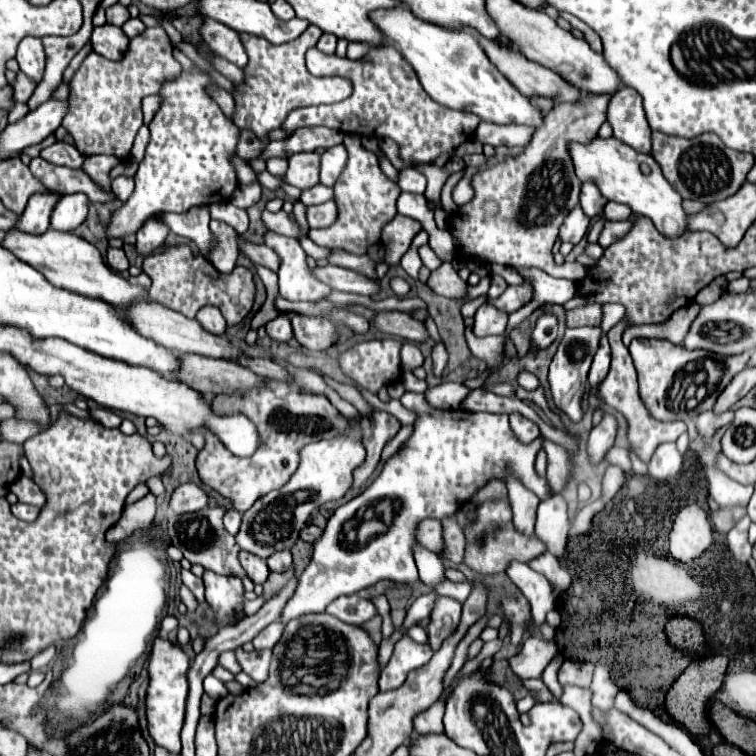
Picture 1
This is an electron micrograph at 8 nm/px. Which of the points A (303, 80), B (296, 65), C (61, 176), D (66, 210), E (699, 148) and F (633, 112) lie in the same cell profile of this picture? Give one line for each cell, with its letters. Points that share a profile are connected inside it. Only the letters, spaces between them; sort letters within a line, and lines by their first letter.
A B
C
D
E
F

